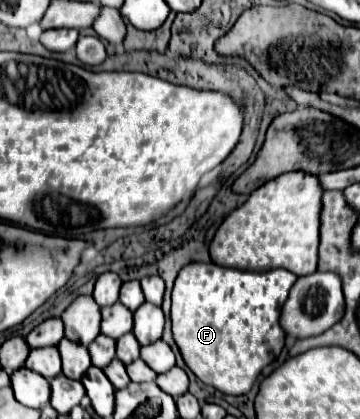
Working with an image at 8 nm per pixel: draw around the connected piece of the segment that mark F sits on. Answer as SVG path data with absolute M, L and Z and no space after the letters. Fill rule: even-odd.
M195 262L181 268L173 286L171 322L173 338L181 350L181 356L189 370L205 384L221 390L223 394L239 396L247 394L261 370L271 364L285 346L285 330L279 324L281 308L287 300L289 288L295 284L297 276L289 270L275 268L265 272L247 272L237 268L223 268L213 262Z

